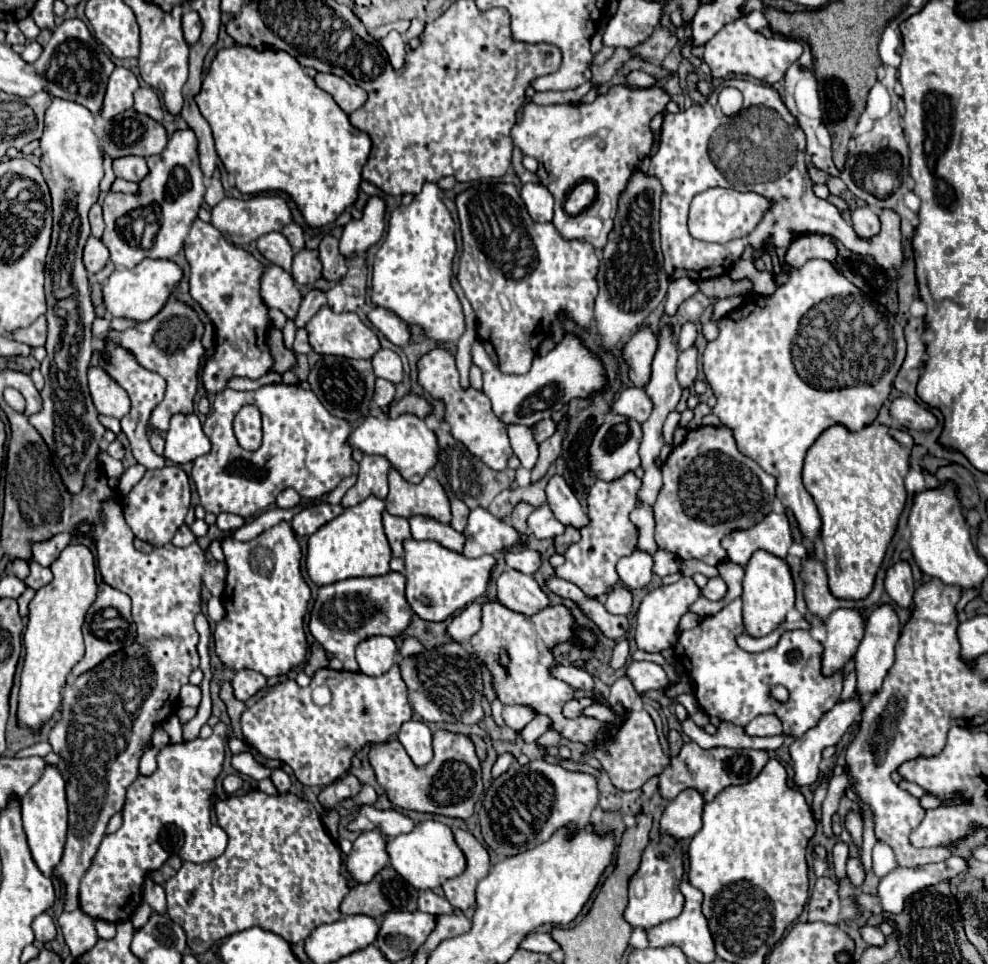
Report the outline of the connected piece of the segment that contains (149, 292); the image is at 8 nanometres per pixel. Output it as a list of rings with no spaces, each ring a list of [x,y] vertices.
[[[144,259],[132,269],[116,269],[102,285],[106,311],[112,317],[124,317],[134,321],[152,319],[164,307],[166,299],[174,293],[180,279],[182,279],[182,269],[176,263],[162,259]]]

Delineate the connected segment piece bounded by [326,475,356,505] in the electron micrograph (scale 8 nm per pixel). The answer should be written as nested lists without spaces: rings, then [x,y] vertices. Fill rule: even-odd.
[[[352,475],[352,477],[342,479],[342,483],[340,483],[340,485],[338,485],[330,495],[328,495],[328,499],[326,499],[326,501],[328,501],[330,505],[338,505],[338,503],[340,503],[340,499],[344,497],[344,493],[346,493],[354,483],[356,483],[356,477],[354,477],[354,475]]]

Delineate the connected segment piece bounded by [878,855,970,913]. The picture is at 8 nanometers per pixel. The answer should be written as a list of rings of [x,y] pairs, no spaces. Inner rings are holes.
[[[958,855],[950,857],[948,861],[932,863],[926,867],[914,867],[914,869],[898,867],[892,873],[888,873],[878,885],[880,905],[886,913],[900,913],[904,909],[904,901],[912,893],[968,871],[970,871],[968,857],[958,857]]]

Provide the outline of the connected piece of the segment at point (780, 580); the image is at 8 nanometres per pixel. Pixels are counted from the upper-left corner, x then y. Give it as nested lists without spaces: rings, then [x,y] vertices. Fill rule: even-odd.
[[[756,551],[746,565],[742,601],[744,601],[742,617],[746,635],[764,637],[772,633],[786,619],[786,613],[794,607],[794,581],[786,561],[766,551]]]

